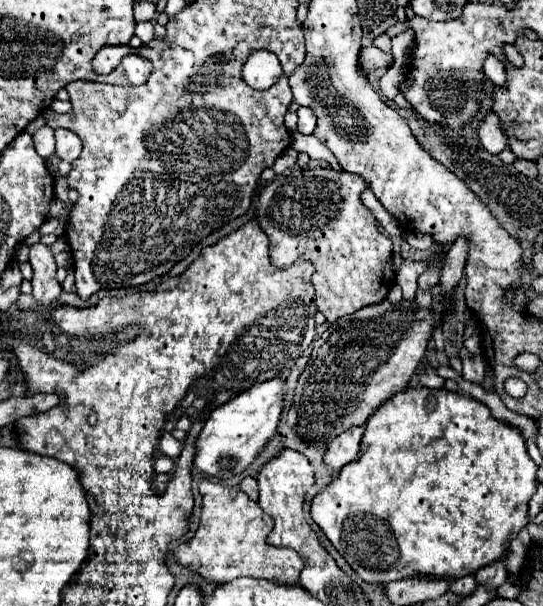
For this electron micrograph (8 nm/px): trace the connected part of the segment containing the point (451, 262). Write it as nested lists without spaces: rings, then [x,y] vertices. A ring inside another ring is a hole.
[[[458,237],[456,243],[446,253],[446,263],[442,267],[442,283],[440,283],[442,291],[452,291],[458,285],[458,281],[464,275],[466,257],[468,257],[468,239]]]

